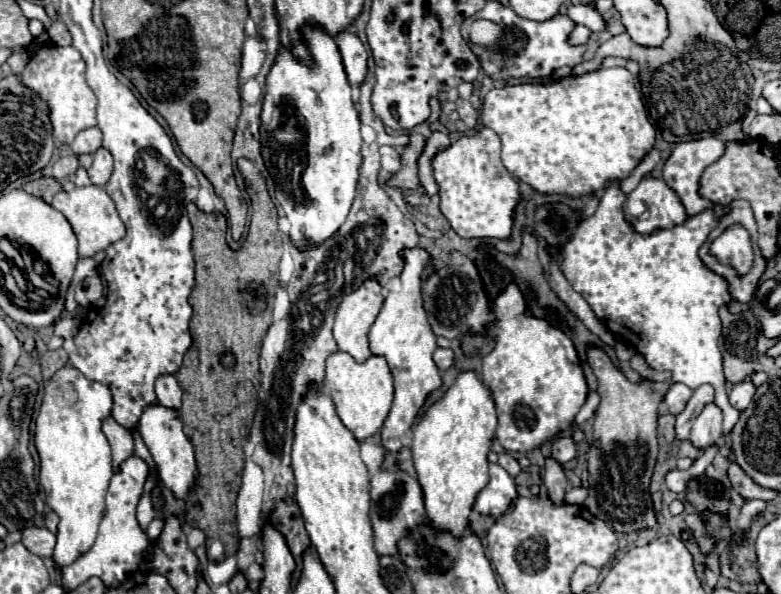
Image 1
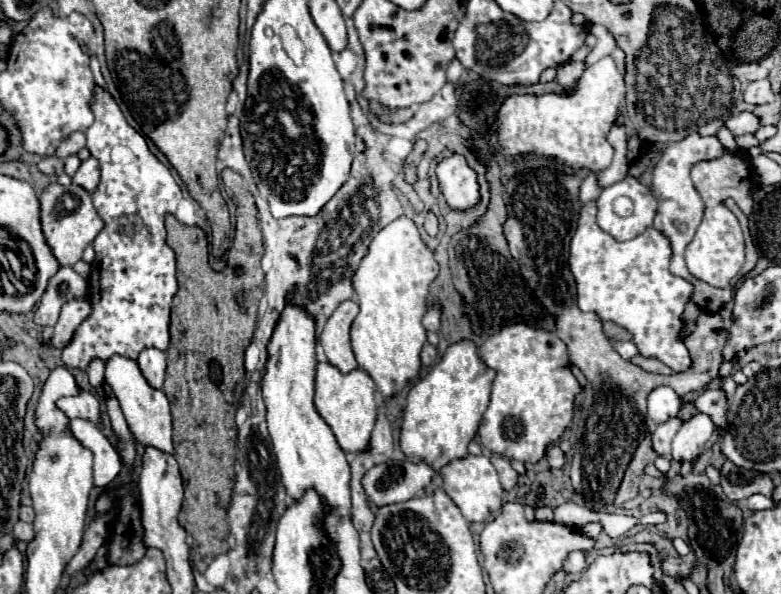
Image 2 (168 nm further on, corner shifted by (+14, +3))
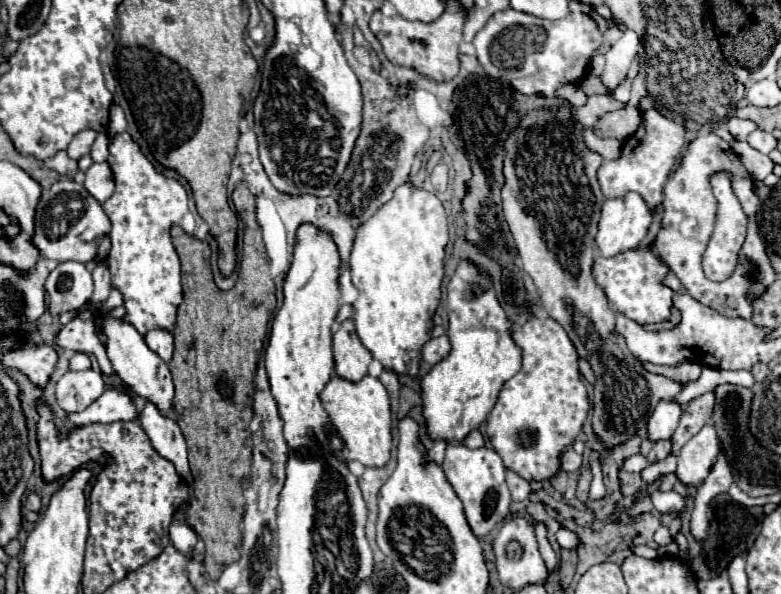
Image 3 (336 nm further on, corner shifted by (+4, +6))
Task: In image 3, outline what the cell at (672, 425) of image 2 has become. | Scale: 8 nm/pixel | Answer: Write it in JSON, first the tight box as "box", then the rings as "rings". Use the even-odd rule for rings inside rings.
{"box":[647,439,671,463],"rings":[[[667,439],[667,441],[655,441],[655,445],[653,445],[653,451],[649,451],[647,453],[647,459],[651,461],[651,463],[655,463],[655,461],[659,461],[659,459],[665,459],[669,453],[671,453],[671,439]]]}

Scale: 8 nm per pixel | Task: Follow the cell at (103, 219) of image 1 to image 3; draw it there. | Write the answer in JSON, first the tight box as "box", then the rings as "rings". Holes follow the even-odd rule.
{"box":[33,179,111,263],"rings":[[[61,179],[43,191],[35,213],[35,237],[33,243],[41,251],[41,257],[53,261],[79,261],[87,263],[95,257],[97,245],[109,233],[111,221],[103,207],[87,189],[73,179]]]}

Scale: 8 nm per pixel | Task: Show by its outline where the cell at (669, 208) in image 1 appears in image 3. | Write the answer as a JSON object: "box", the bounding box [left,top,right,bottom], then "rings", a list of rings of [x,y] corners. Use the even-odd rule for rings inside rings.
{"box":[595,193,653,257],"rings":[[[625,193],[623,197],[605,199],[601,207],[599,233],[595,237],[599,253],[603,257],[613,257],[617,253],[637,247],[645,239],[651,223],[653,223],[653,209],[643,201],[643,197],[639,197],[639,193]]]}

